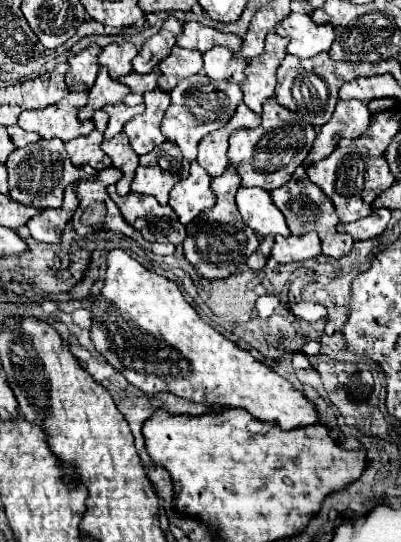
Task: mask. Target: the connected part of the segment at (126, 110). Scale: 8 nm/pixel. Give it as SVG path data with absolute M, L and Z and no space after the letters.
M117 103L117 105L105 105L103 109L105 109L105 111L109 113L109 117L111 117L111 119L109 119L109 125L107 125L107 129L105 129L105 139L111 139L111 137L115 137L117 133L123 131L125 123L127 123L131 117L143 113L143 111L145 111L145 105L129 107L129 105Z

